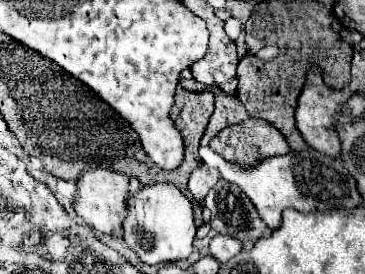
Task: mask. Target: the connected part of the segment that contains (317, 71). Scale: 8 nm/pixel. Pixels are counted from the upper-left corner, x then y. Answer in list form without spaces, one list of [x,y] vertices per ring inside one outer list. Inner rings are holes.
[[[311,66],[311,70],[307,70],[307,80],[305,80],[305,86],[301,90],[301,98],[297,102],[297,128],[301,132],[301,136],[305,138],[305,142],[319,150],[321,154],[327,154],[327,156],[333,156],[337,158],[339,156],[339,150],[341,150],[341,144],[339,144],[339,138],[337,138],[337,132],[333,128],[335,120],[335,112],[339,110],[339,106],[347,100],[349,96],[343,94],[343,90],[331,90],[323,84],[323,78],[321,78],[321,68],[317,66]]]

